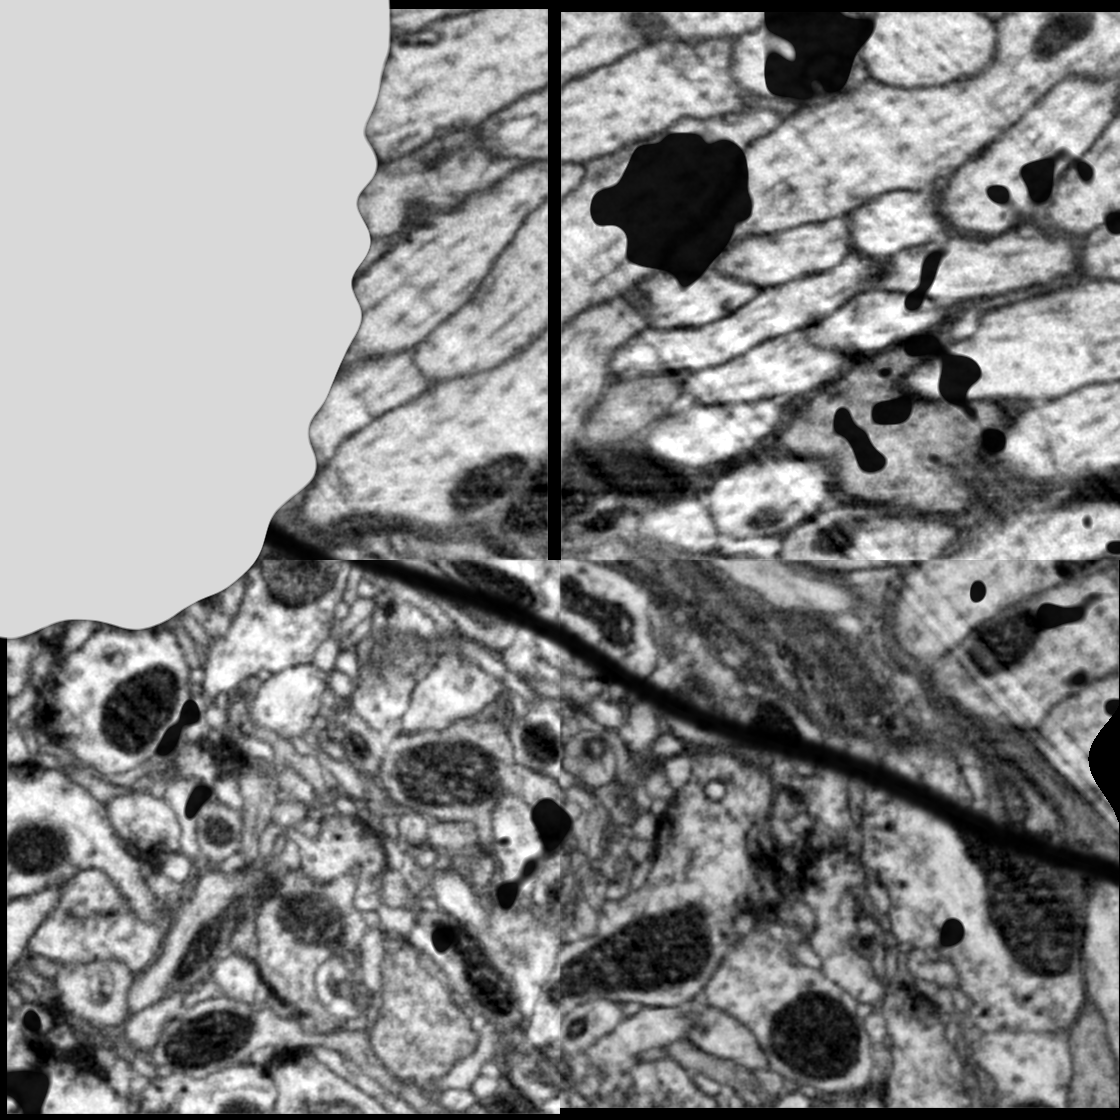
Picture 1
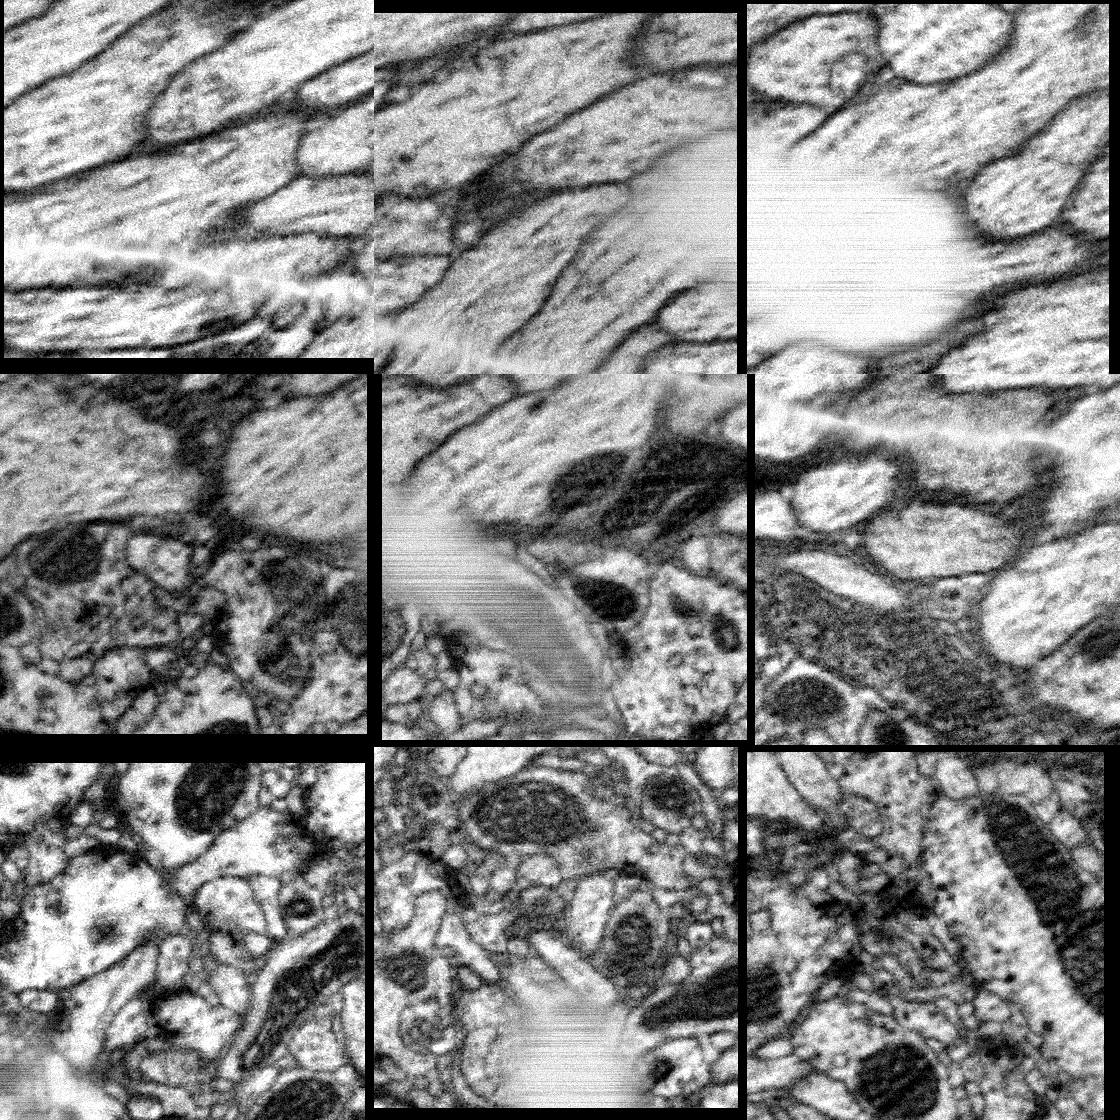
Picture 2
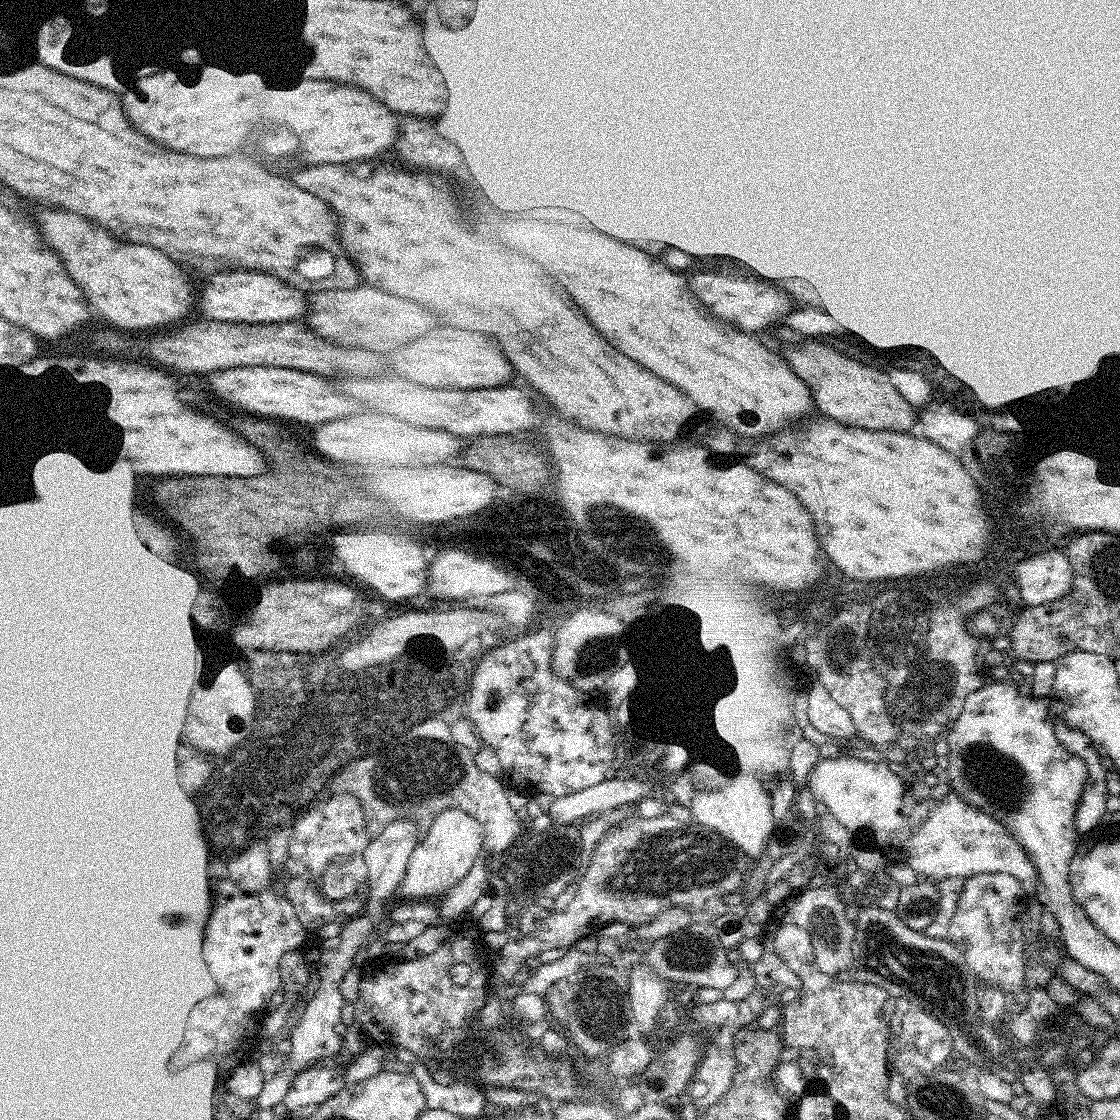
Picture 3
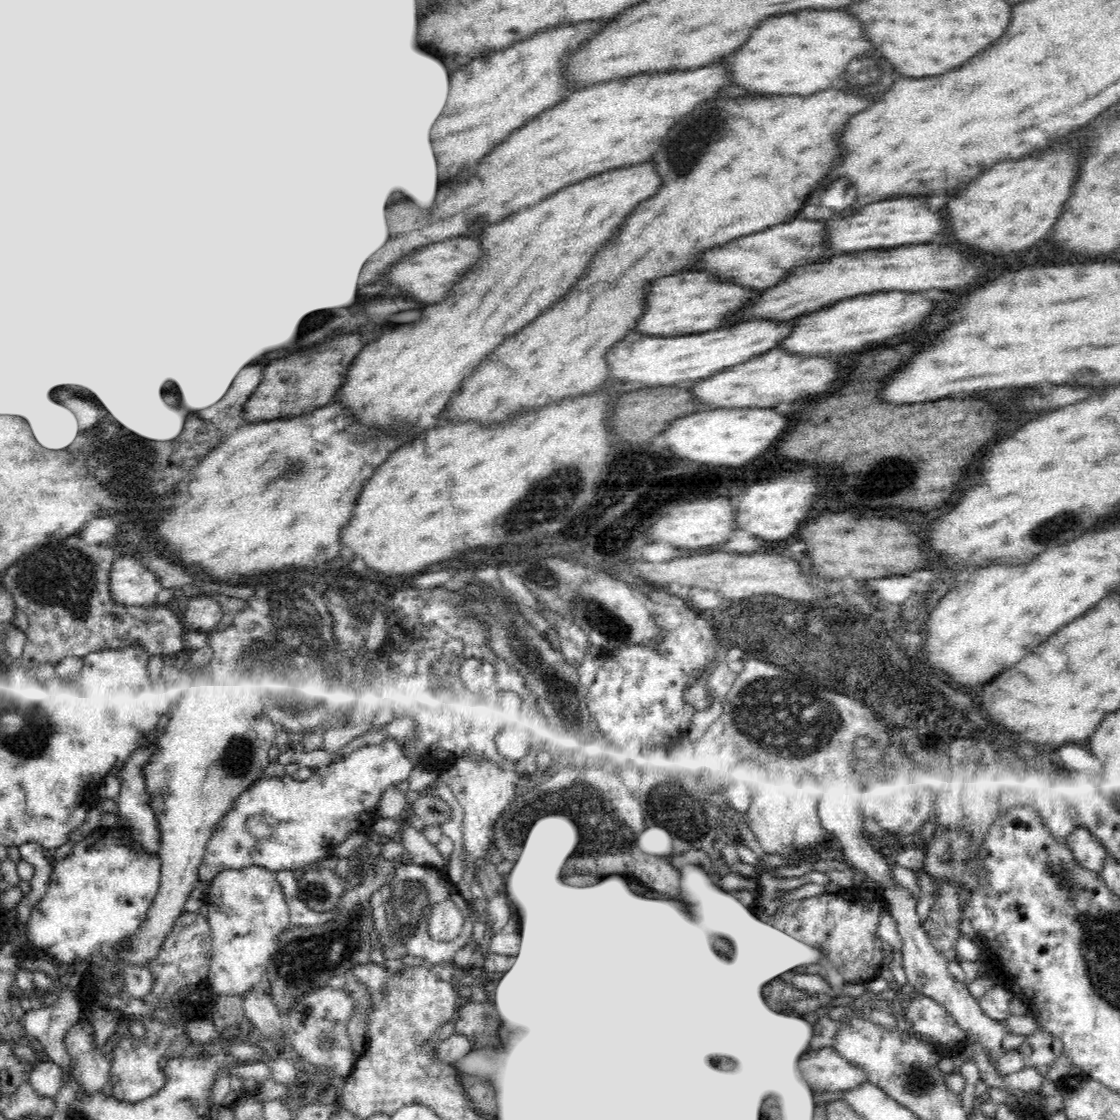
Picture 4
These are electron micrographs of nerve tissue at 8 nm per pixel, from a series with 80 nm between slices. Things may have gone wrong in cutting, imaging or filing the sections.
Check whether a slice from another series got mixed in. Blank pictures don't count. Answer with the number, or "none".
none

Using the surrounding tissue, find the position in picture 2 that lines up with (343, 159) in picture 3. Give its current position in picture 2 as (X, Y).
(787, 96)

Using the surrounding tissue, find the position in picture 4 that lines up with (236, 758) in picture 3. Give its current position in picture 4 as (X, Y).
(962, 679)

